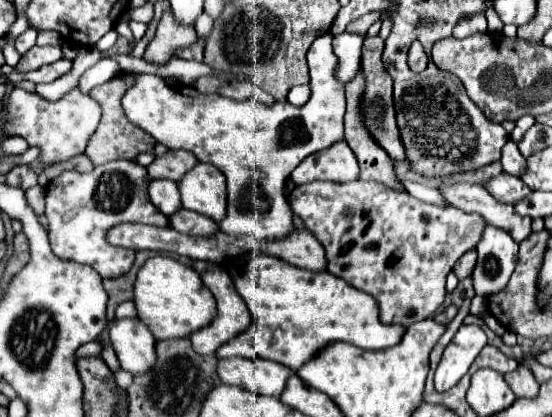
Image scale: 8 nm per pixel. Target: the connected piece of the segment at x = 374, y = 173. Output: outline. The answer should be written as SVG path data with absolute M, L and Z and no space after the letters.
M359 70L359 76L355 76L355 80L351 80L351 84L347 86L345 140L359 160L361 178L375 180L379 184L387 184L389 188L395 188L395 192L407 192L395 174L395 162L391 162L391 156L387 156L387 152L383 152L383 148L379 148L379 144L375 144L375 140L371 140L371 132L367 132L367 126L363 124L363 108L361 108L363 106L363 88L365 88L365 76L363 76L363 70Z

